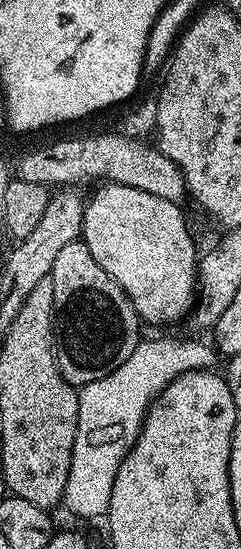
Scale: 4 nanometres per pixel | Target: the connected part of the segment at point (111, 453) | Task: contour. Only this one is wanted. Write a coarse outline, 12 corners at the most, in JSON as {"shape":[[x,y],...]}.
{"shape":[[144,337],[78,387],[61,501],[106,515],[117,468],[174,378],[216,365],[195,338]]}

